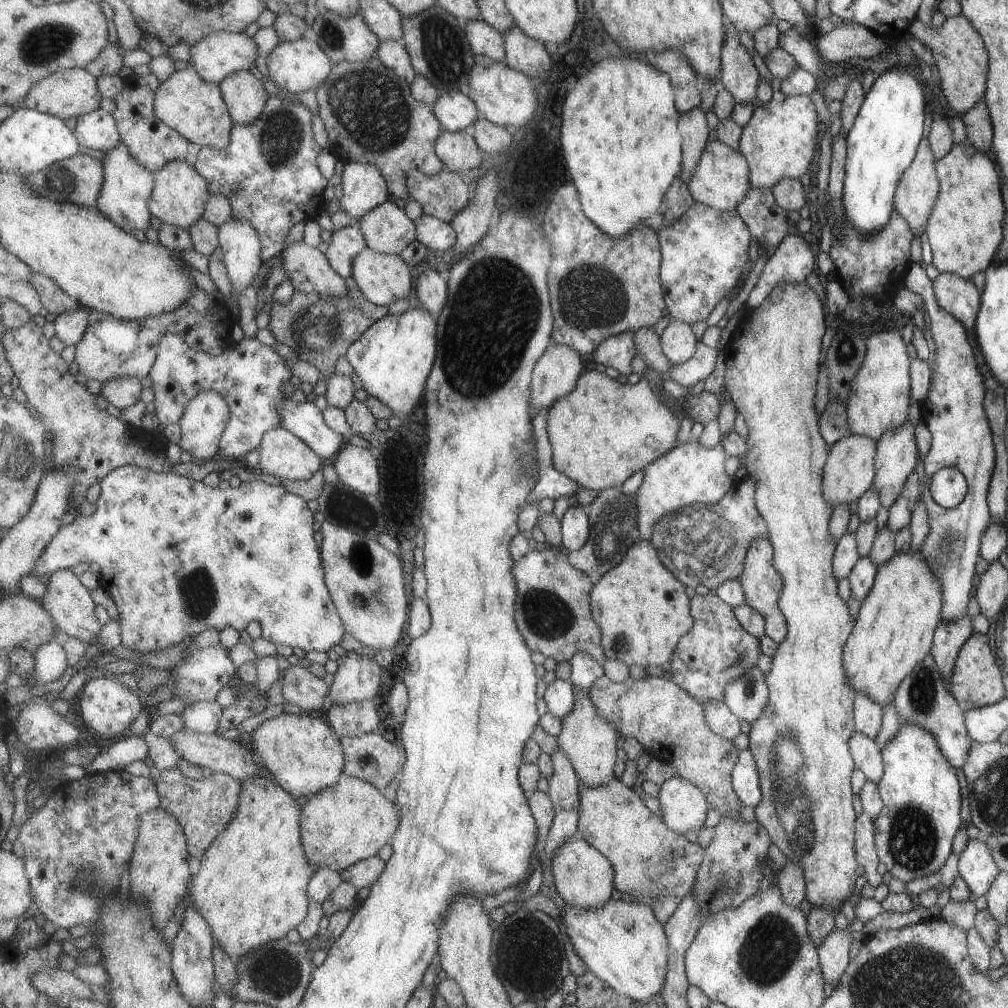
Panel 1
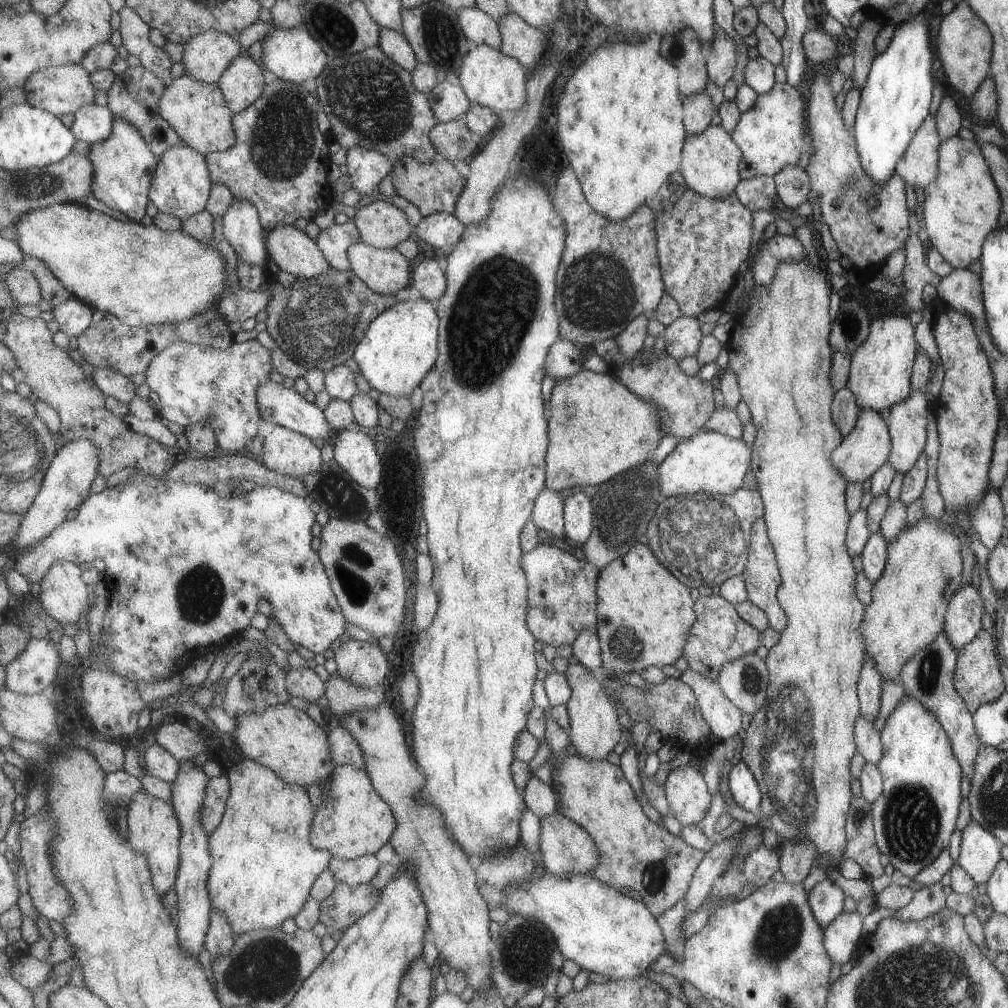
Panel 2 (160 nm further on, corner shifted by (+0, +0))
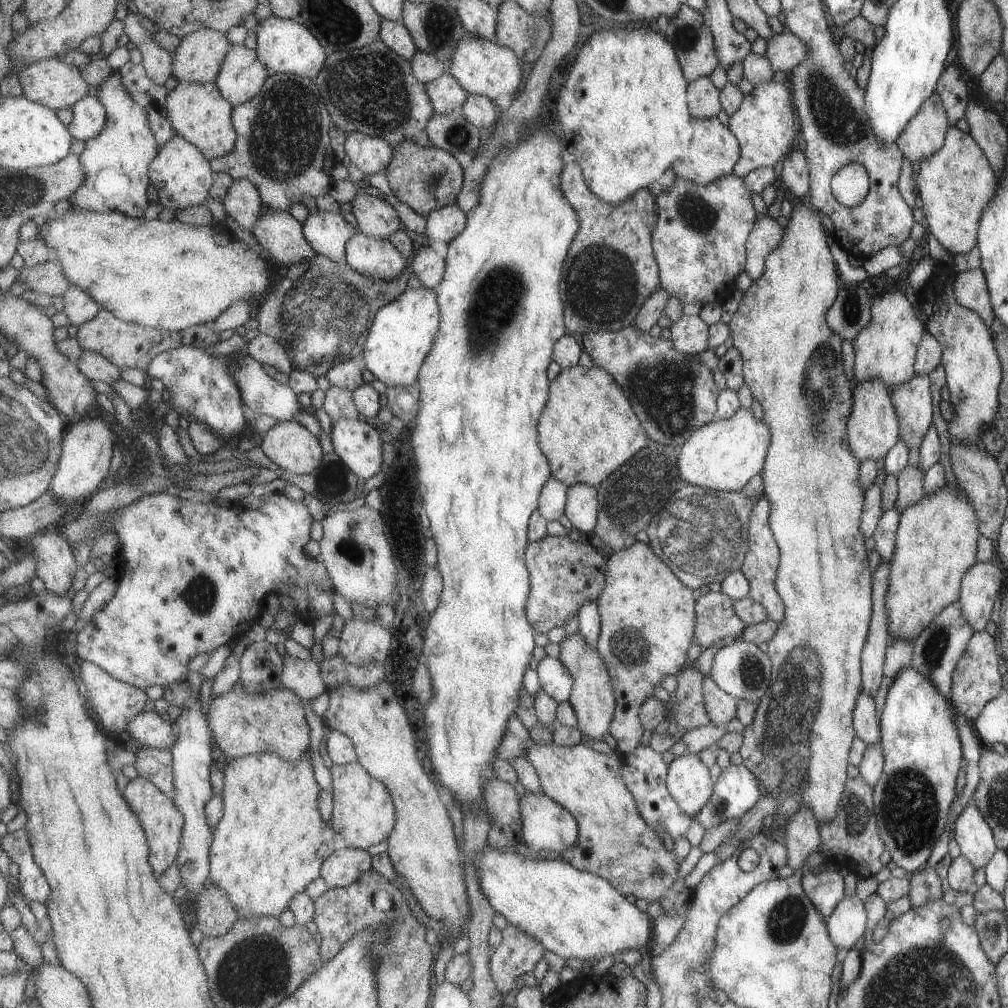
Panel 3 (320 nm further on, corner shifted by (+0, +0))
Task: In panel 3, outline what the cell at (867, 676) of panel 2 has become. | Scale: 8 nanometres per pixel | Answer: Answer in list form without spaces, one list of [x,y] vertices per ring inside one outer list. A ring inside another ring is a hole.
[[[881,561],[871,578],[874,580],[872,592],[873,614],[870,620],[870,634],[862,650],[862,687],[863,694],[873,697],[882,677],[884,652],[888,645],[887,609],[885,593],[888,589],[890,563]]]

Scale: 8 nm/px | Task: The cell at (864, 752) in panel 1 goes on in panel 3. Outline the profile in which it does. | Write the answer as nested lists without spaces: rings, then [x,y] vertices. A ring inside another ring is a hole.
[[[861,694],[854,704],[853,727],[857,735],[865,745],[880,740],[878,727],[878,715],[874,697],[868,697],[868,694]]]

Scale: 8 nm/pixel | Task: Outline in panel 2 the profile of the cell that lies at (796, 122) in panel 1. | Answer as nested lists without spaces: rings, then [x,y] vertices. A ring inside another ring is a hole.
[[[774,83],[767,92],[758,93],[754,106],[739,115],[735,128],[730,132],[730,137],[742,149],[741,178],[772,177],[782,170],[783,164],[795,165],[803,146],[803,120],[801,96],[789,83]]]

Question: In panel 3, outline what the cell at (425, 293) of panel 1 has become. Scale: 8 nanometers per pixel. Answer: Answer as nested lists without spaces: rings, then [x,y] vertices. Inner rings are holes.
[[[429,245],[420,247],[411,266],[422,286],[430,289],[441,284],[446,271],[446,259],[441,258]]]

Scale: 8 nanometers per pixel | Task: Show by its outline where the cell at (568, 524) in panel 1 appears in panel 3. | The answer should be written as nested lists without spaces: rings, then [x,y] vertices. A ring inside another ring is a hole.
[[[587,483],[566,487],[564,515],[579,532],[591,536],[597,522],[599,504],[597,489]]]

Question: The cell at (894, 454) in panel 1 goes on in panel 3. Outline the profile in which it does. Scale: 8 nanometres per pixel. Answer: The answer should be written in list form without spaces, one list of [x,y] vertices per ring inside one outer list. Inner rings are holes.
[[[914,374],[908,381],[889,388],[890,401],[898,415],[898,436],[908,449],[918,447],[929,430],[933,406],[927,375]]]

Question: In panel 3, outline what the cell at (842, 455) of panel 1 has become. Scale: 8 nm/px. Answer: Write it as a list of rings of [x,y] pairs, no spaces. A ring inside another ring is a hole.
[[[878,378],[856,383],[852,388],[853,406],[850,408],[847,431],[847,446],[851,454],[859,461],[865,459],[877,460],[879,463],[884,454],[897,442],[898,415],[890,401],[888,386]]]

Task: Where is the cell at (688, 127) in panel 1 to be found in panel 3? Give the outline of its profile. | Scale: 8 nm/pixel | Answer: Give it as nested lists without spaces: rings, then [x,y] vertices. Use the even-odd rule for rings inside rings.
[[[700,76],[687,88],[687,100],[691,100],[691,116],[704,119],[715,117],[722,109],[718,90],[708,76]]]

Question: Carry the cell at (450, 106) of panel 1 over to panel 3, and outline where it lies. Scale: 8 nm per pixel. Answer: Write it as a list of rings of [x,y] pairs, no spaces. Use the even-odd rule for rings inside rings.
[[[450,72],[428,82],[426,87],[437,114],[461,110],[470,98],[468,90]]]

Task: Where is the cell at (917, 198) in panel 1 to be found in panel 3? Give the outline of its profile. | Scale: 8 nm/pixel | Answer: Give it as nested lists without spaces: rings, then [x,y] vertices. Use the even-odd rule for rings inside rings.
[[[935,92],[923,102],[919,112],[909,120],[903,132],[895,140],[897,148],[902,152],[902,158],[907,158],[910,162],[918,162],[919,164],[929,159],[935,151],[943,146],[949,126],[946,111],[942,105],[942,97]]]

